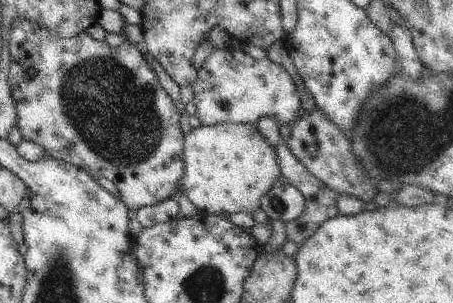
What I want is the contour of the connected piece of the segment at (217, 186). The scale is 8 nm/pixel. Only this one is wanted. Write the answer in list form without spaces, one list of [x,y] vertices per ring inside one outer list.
[[[223,122],[193,128],[183,140],[183,161],[179,190],[183,188],[198,212],[207,215],[252,214],[281,175],[275,146],[267,144],[254,123]]]

